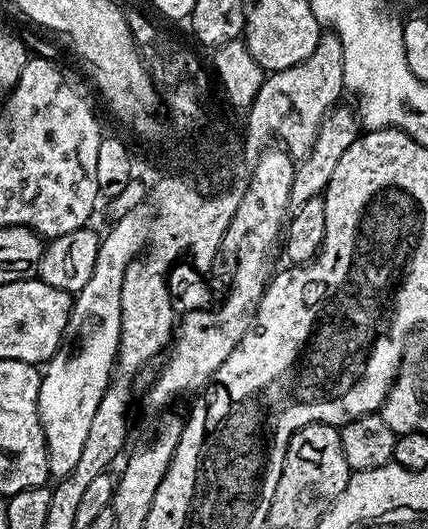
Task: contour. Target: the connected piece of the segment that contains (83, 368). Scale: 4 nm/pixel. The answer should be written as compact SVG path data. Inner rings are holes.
M130 210L101 239L96 268L88 284L73 295L70 323L78 328L69 333L68 344L45 363L38 393L38 415L46 437L50 478L61 480L76 468L80 452L96 408L116 374L116 359L122 335L120 292L124 288L124 272L143 253L150 236L152 218L142 210Z

